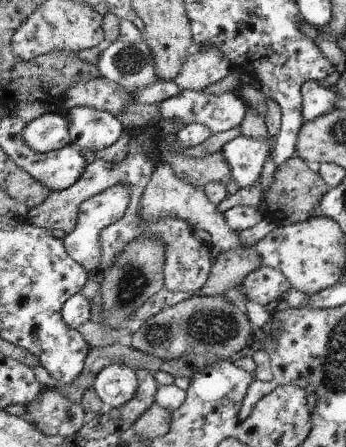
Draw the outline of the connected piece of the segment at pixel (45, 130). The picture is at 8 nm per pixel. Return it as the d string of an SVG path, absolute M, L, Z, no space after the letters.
M55 107L52 112L28 123L22 129L22 139L38 153L68 147L71 144L71 135L63 111Z

